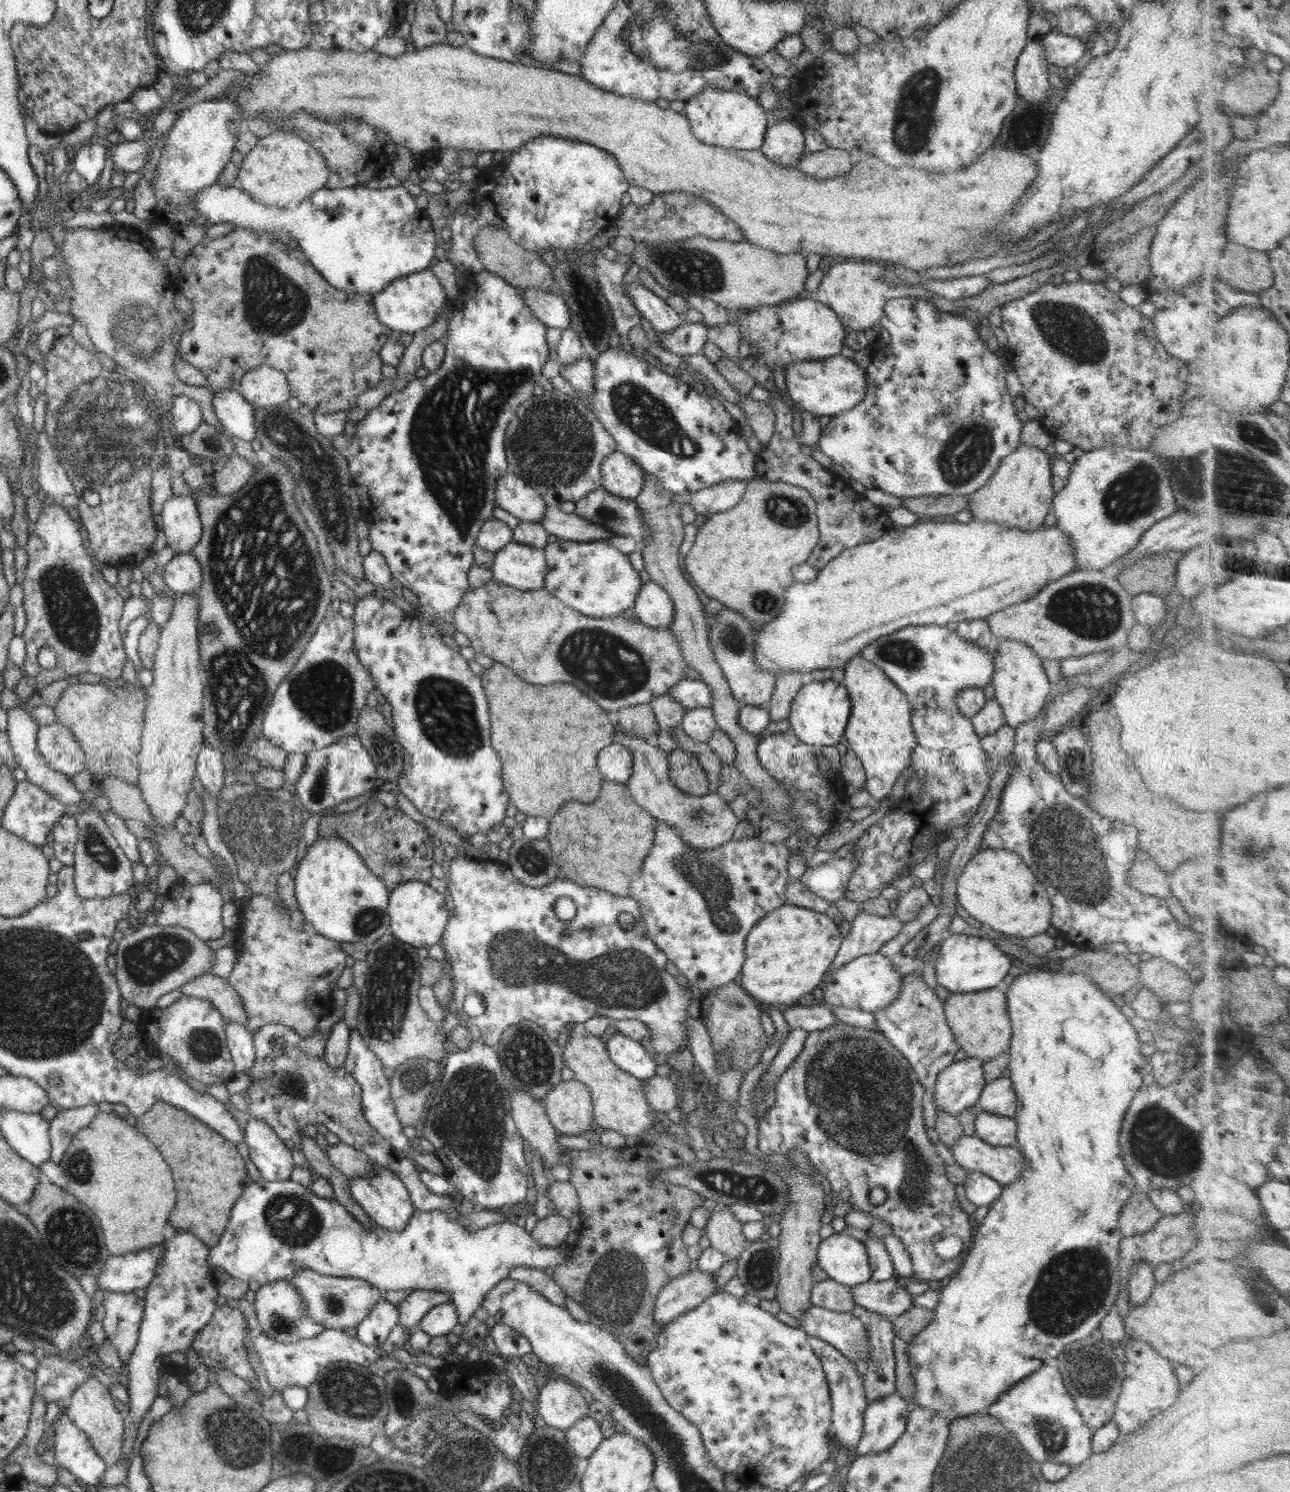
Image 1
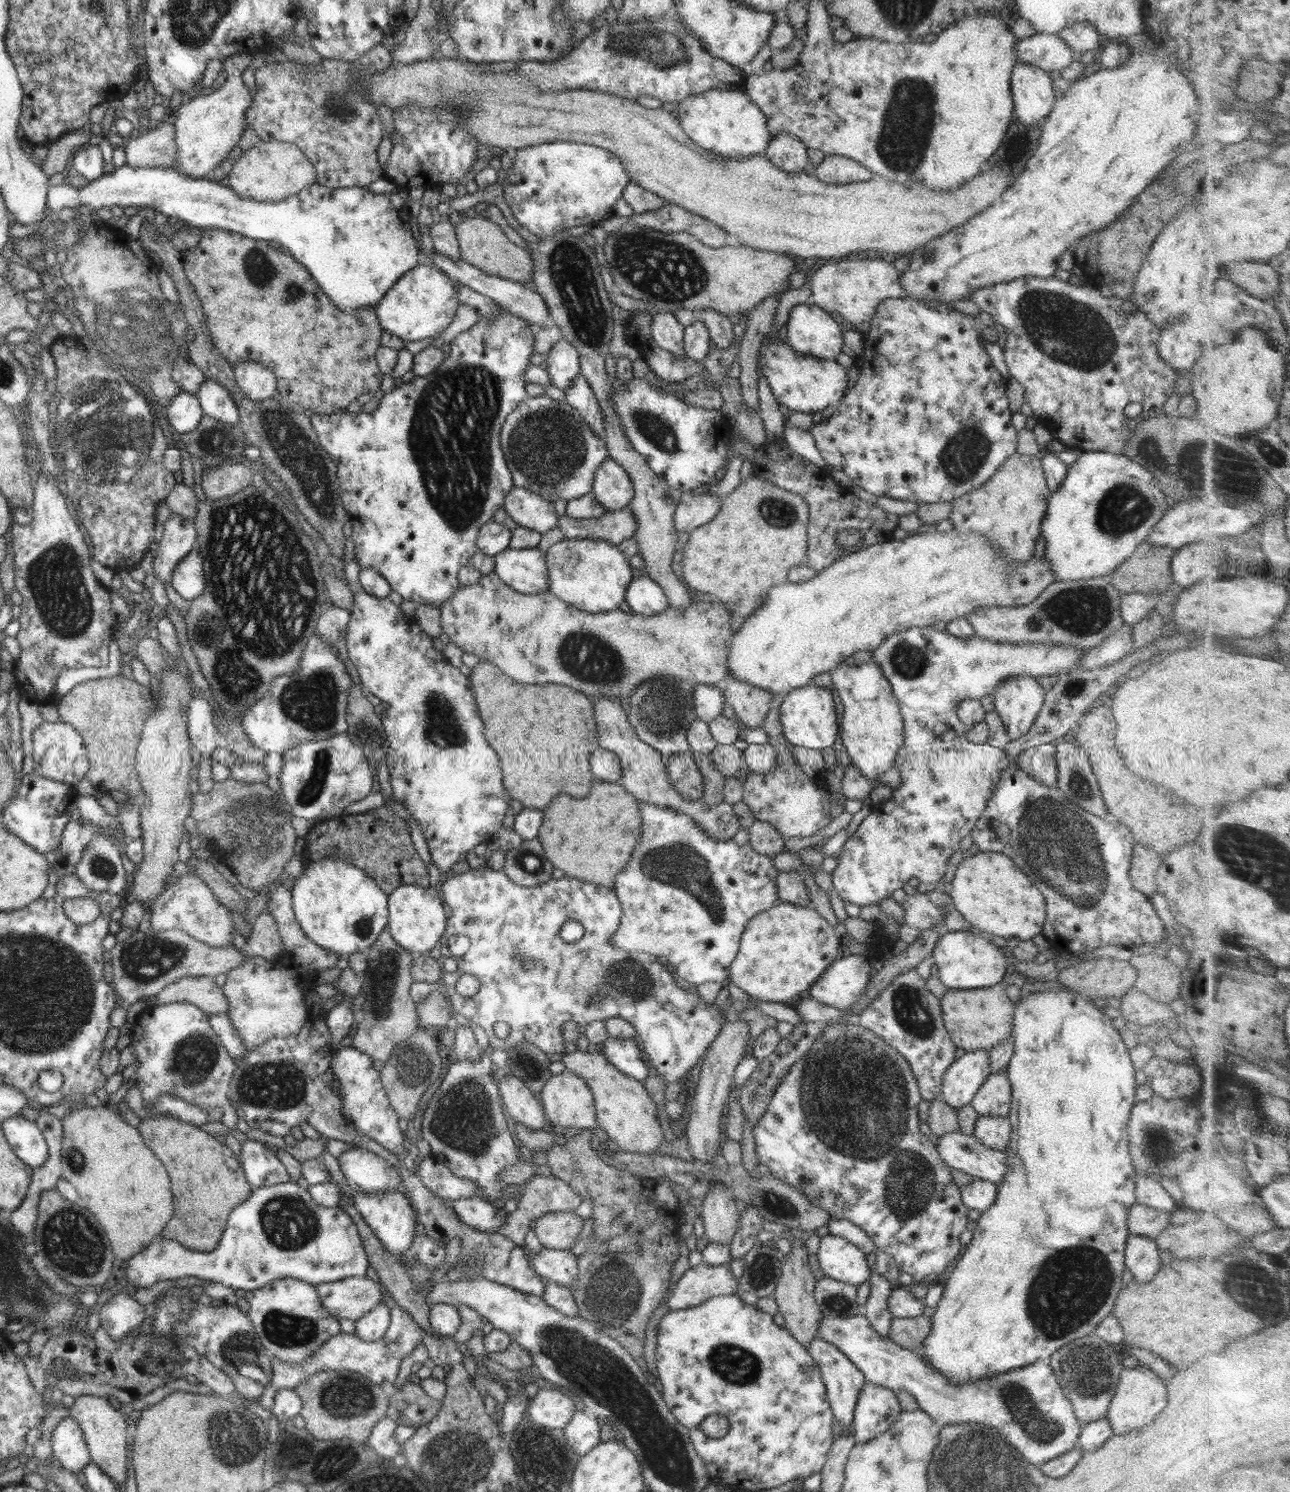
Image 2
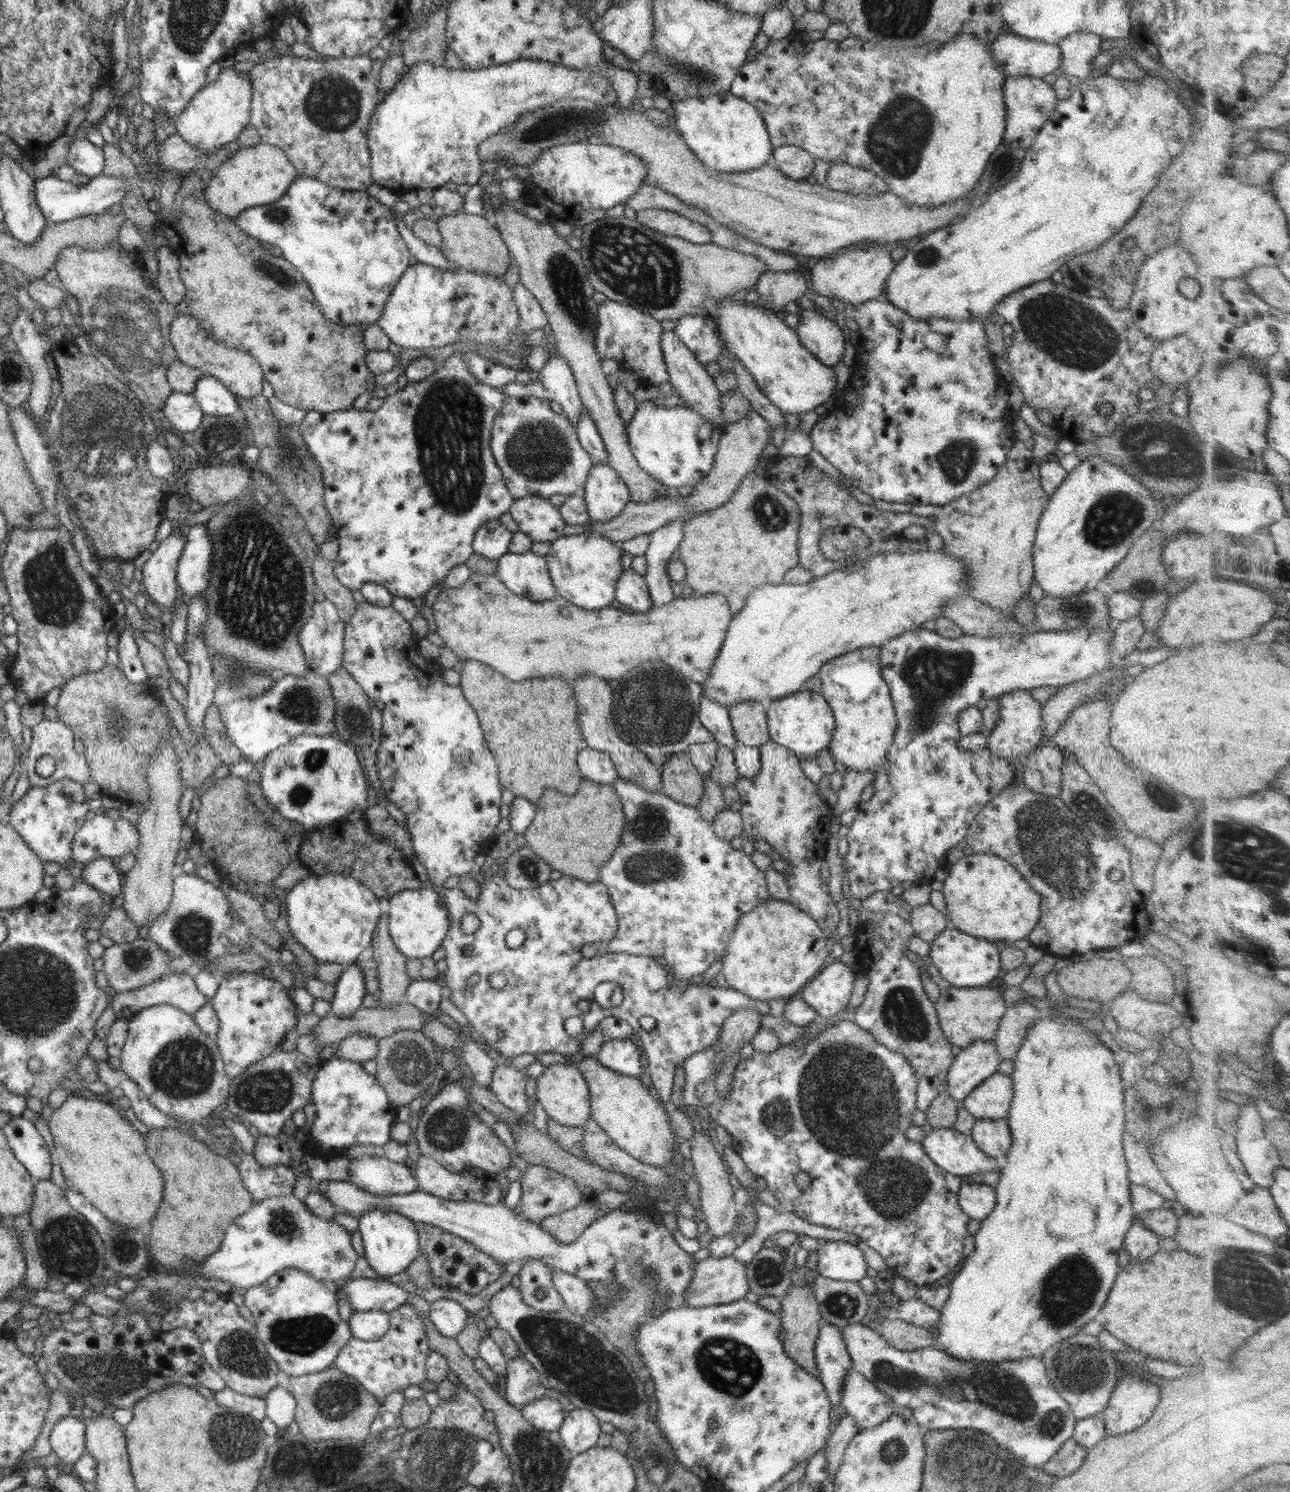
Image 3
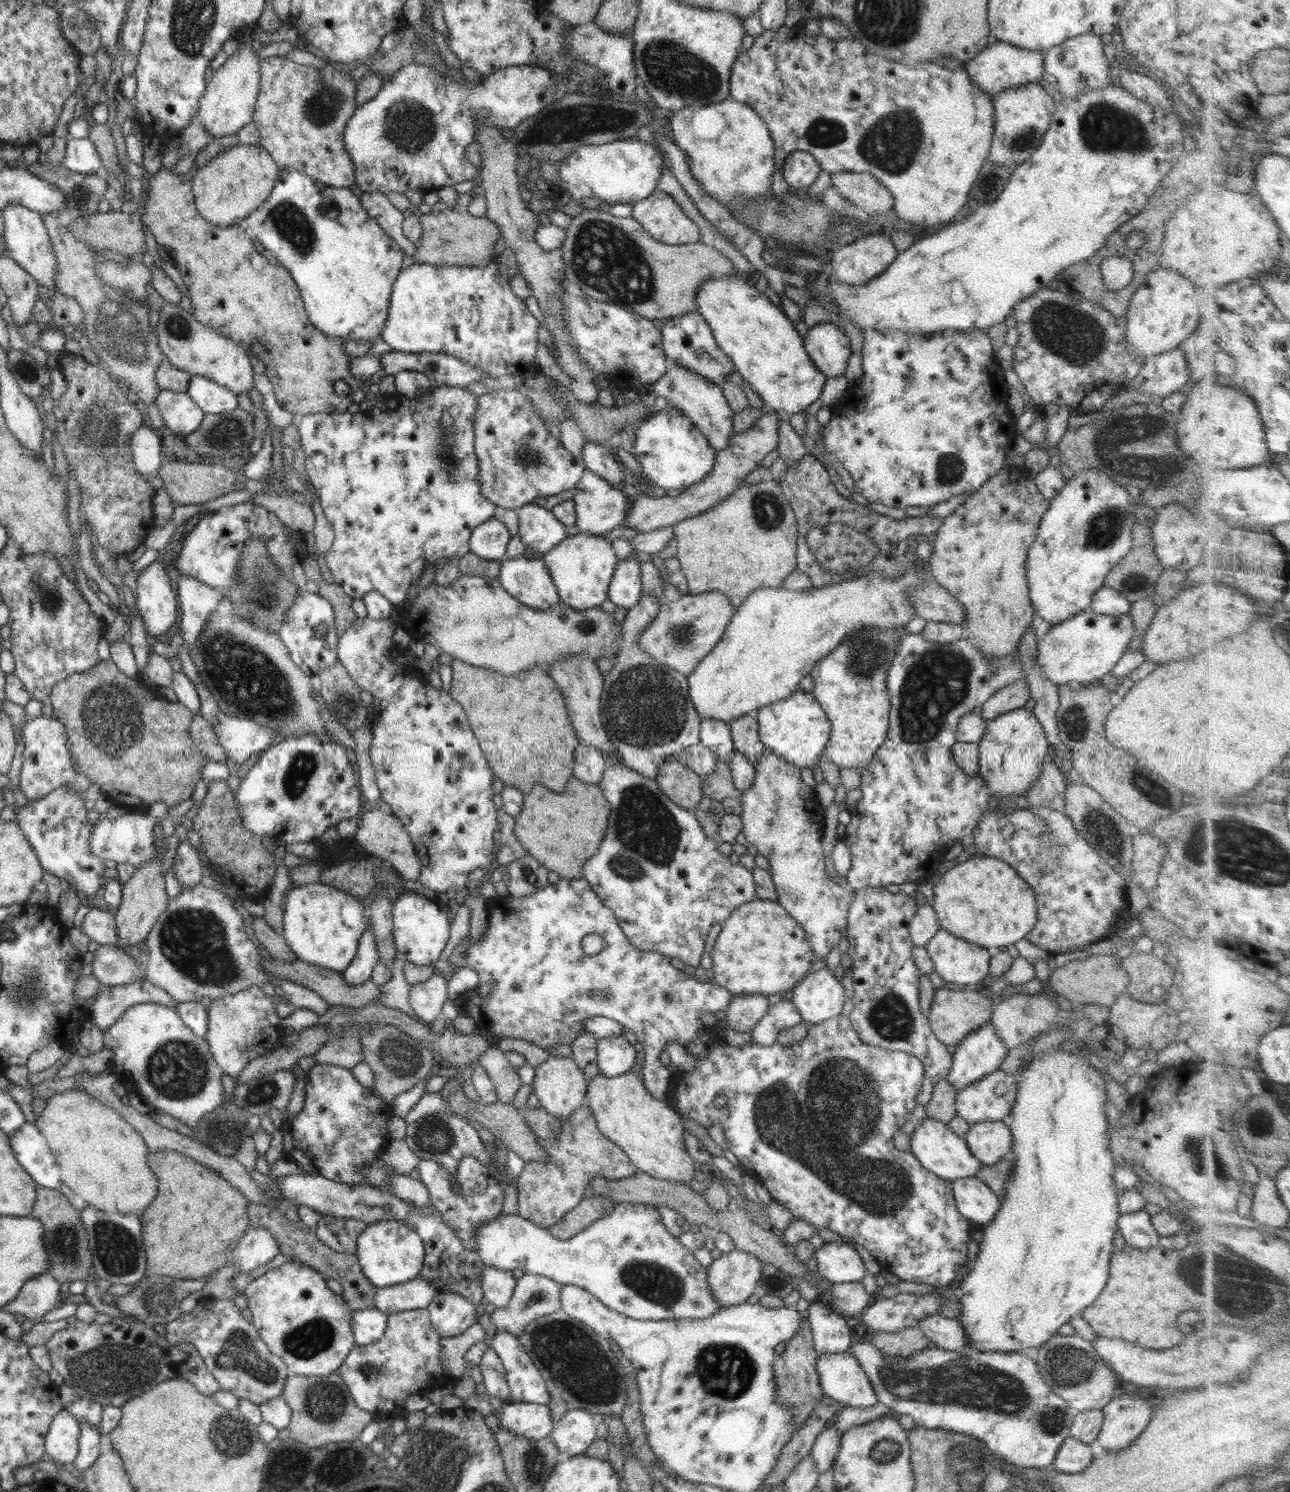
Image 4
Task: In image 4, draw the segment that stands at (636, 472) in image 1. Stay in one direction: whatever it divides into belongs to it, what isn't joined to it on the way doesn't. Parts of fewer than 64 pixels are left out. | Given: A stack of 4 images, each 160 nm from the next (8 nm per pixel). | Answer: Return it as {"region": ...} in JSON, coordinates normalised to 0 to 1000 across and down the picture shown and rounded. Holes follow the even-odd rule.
{"region":[[[454,314],[451,320],[444,328],[444,336],[447,344],[447,354],[450,357],[456,357],[460,359],[473,359],[481,357],[481,351],[484,349],[485,341],[487,340],[484,330],[478,326],[470,323],[458,315]]]}

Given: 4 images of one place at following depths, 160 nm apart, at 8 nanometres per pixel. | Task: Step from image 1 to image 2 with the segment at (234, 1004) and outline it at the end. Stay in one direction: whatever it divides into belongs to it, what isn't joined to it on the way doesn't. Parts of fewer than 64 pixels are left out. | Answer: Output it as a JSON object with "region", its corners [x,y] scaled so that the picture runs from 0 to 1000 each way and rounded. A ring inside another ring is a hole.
{"region":[[[165,654],[139,655],[115,670],[119,672],[119,674],[146,672],[160,680],[176,680],[177,671]]]}

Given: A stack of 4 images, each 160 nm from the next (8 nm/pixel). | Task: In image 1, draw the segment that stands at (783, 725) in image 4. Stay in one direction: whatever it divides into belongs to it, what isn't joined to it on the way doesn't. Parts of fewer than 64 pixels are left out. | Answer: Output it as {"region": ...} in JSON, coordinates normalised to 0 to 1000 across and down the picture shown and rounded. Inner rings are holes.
{"region":[[[643,455],[640,457],[630,456],[622,460],[612,475],[613,477],[610,482],[619,496],[636,501],[647,500],[651,497],[659,481],[660,470],[656,460]]]}

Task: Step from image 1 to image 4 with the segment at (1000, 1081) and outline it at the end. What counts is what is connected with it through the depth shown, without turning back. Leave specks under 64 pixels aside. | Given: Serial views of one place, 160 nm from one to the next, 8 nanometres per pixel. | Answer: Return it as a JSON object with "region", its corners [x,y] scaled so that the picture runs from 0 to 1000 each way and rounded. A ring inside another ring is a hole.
{"region":[[[772,718],[742,731],[741,746],[752,754],[776,751],[788,741],[789,722]]]}

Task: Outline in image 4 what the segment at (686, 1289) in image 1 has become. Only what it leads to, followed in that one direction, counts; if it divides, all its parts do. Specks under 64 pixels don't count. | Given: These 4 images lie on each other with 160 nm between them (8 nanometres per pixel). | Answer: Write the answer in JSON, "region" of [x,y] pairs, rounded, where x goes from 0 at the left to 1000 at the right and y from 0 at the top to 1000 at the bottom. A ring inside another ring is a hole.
{"region":[[[571,836],[560,840],[547,850],[550,865],[560,876],[579,873],[587,865],[591,852],[588,842]]]}

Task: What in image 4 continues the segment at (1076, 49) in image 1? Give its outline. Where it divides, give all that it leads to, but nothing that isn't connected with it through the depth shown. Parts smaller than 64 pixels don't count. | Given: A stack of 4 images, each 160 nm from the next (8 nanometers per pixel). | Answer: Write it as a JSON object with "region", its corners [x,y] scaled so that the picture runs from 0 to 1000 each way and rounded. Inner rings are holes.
{"region":[[[775,27],[761,33],[753,40],[748,42],[748,46],[760,60],[771,65],[781,59],[786,59],[798,55],[803,56],[812,52],[808,34],[795,34],[791,31]]]}

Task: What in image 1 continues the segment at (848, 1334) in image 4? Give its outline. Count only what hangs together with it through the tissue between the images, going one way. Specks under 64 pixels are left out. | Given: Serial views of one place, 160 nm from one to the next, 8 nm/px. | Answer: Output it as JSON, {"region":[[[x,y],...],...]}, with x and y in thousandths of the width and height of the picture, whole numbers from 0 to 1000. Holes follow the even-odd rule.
{"region":[[[626,895],[626,899],[632,908],[636,910],[638,919],[642,925],[645,940],[644,958],[650,966],[657,972],[663,972],[669,960],[669,948],[671,945],[672,937],[668,928],[667,917],[651,908],[644,901],[633,895]]]}

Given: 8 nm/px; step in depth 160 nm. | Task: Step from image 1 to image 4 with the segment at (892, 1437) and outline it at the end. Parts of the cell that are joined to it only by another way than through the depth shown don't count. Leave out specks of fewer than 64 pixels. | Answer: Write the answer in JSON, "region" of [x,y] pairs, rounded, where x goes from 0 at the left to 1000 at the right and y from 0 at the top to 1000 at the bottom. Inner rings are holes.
{"region":[[[657,905],[633,909],[633,918],[638,934],[654,942],[671,944],[682,940],[667,914]]]}

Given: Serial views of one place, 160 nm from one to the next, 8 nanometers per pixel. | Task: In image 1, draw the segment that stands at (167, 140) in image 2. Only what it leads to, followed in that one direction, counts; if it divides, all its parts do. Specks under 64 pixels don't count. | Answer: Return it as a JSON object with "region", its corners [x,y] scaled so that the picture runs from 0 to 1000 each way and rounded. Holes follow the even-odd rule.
{"region":[[[111,93],[108,95],[98,95],[95,97],[84,97],[85,106],[88,109],[91,115],[96,117],[107,116],[114,109],[116,105],[115,95]]]}

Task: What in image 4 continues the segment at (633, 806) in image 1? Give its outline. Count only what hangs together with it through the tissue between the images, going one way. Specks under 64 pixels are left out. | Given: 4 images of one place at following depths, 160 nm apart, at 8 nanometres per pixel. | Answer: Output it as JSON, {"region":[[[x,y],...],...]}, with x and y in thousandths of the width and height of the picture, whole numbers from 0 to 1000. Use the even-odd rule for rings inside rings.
{"region":[[[443,519],[436,532],[422,527],[414,527],[405,533],[406,542],[398,548],[400,562],[412,575],[426,584],[433,584],[434,588],[451,588],[451,581],[462,572],[471,556],[474,540],[467,529]]]}

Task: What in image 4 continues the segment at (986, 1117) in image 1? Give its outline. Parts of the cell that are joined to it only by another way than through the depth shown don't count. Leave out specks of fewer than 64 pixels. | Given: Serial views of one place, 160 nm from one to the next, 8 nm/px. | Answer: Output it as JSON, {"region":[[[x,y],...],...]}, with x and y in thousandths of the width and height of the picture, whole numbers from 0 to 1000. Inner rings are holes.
{"region":[[[762,751],[752,754],[748,764],[752,772],[764,782],[772,781],[784,774],[784,757],[776,751]]]}

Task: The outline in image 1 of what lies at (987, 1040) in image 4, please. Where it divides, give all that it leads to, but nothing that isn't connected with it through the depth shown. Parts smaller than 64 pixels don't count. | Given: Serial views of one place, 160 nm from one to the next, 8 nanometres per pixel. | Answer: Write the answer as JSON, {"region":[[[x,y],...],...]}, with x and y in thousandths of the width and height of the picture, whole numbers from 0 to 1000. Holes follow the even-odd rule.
{"region":[[[750,708],[736,712],[727,720],[724,728],[727,743],[742,748],[756,741],[764,726],[762,712],[760,710]]]}

